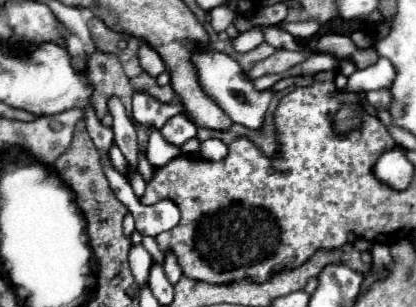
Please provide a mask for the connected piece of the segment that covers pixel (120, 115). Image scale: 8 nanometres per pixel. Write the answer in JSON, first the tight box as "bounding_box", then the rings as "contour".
{"bounding_box":[109,98,137,168],"contour":[[[117,98],[109,100],[109,112],[113,116],[113,132],[115,132],[115,144],[119,146],[119,150],[125,154],[125,158],[129,160],[131,168],[137,168],[137,132],[135,132],[135,124],[131,120],[131,116],[127,116],[123,104]]]}

